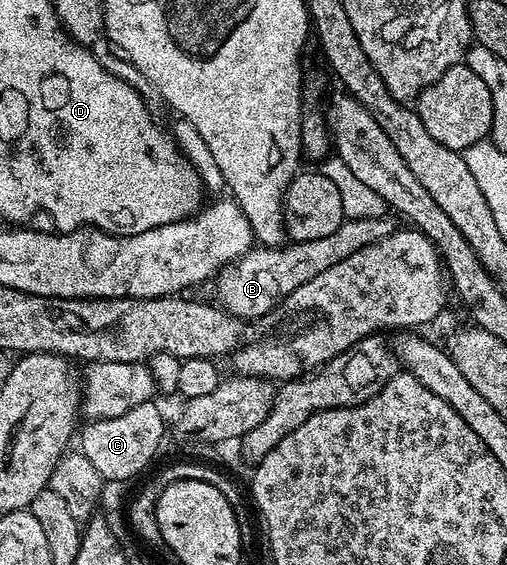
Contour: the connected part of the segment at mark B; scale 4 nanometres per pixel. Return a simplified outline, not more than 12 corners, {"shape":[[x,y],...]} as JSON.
{"shape":[[343,219],[324,238],[255,247],[227,264],[220,307],[243,322],[396,230]]}

